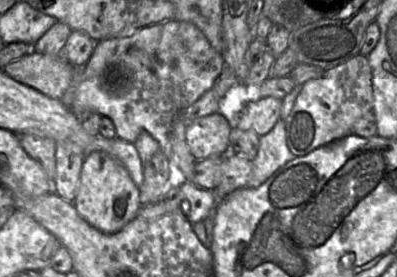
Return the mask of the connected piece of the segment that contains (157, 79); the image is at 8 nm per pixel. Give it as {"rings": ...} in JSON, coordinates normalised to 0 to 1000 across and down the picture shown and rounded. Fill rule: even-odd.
{"rings":[[[436,69],[373,90],[327,126],[239,152],[237,184],[202,271],[176,394],[194,419],[217,397],[237,397],[275,422],[290,455],[292,491],[335,520],[358,477],[370,477],[398,513],[401,542],[428,574],[428,480],[438,437],[506,343],[534,321],[562,242],[557,191],[531,166],[489,87]]]}

